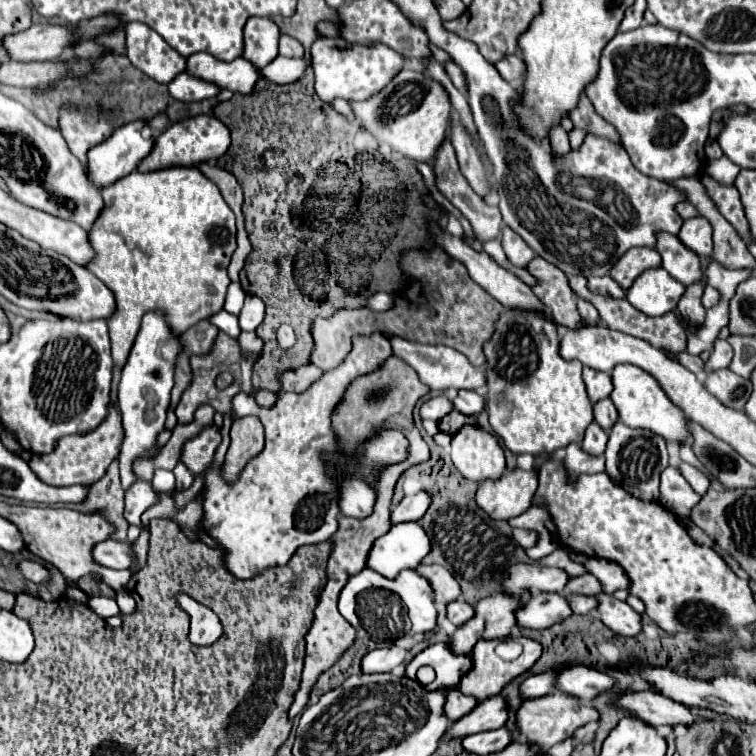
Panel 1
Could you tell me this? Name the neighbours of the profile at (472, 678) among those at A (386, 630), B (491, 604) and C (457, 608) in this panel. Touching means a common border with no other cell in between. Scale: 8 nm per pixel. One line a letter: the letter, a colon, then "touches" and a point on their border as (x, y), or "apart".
A: apart
B: touches (480, 640)
C: apart

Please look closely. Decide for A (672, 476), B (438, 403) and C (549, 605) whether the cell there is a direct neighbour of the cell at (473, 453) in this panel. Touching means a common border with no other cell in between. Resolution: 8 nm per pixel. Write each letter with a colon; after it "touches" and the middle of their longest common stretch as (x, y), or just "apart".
A: apart
B: apart
C: apart

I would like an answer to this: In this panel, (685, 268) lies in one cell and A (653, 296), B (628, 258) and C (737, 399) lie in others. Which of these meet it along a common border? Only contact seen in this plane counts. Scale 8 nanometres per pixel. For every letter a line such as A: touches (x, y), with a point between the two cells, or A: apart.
A: touches (672, 276)
B: touches (658, 253)
C: apart

